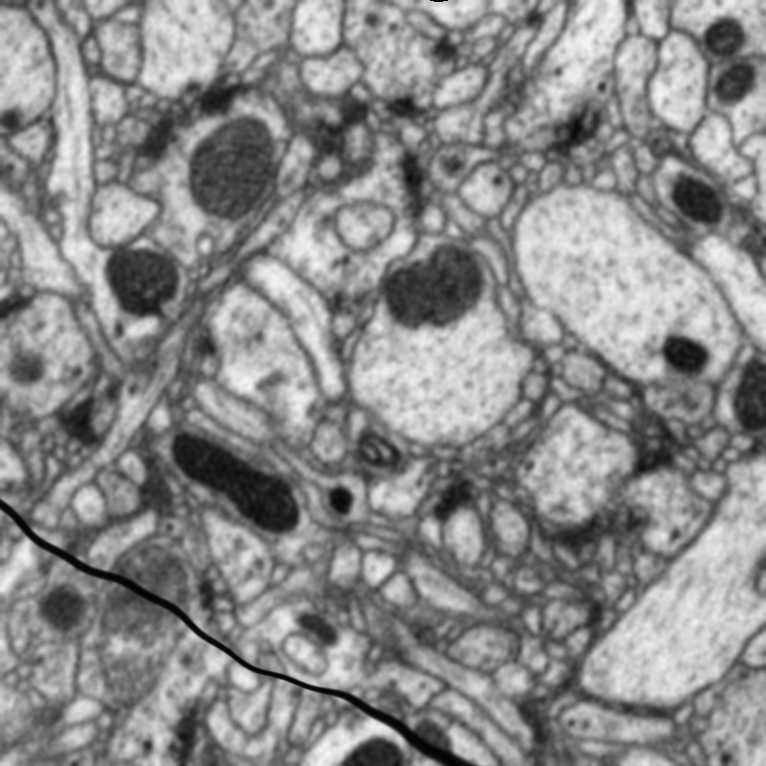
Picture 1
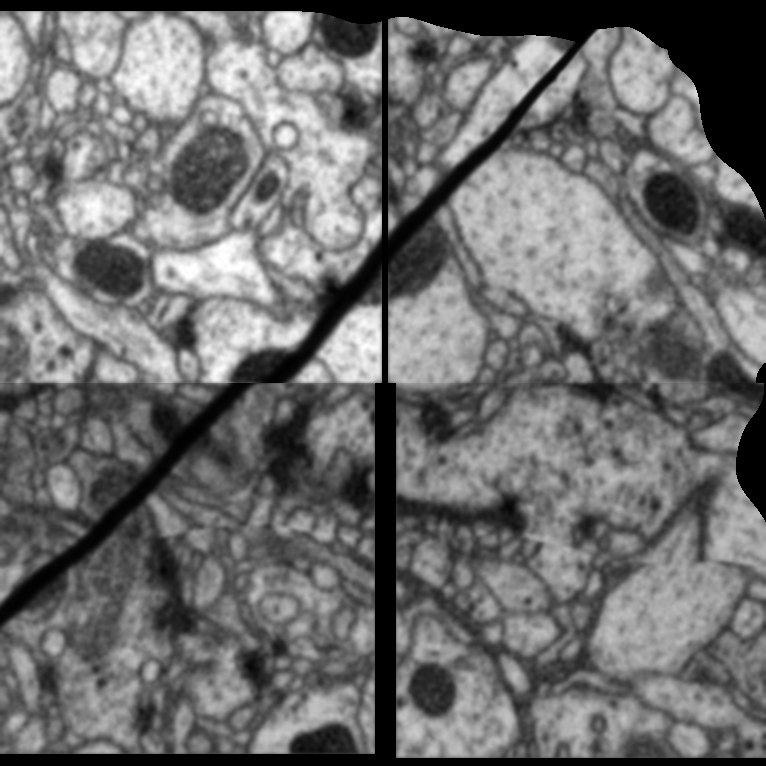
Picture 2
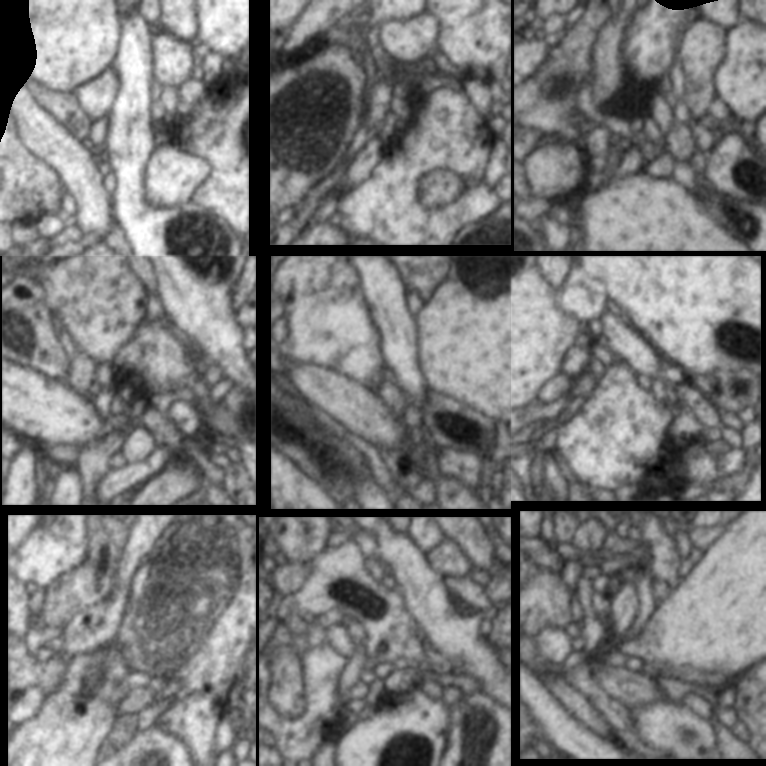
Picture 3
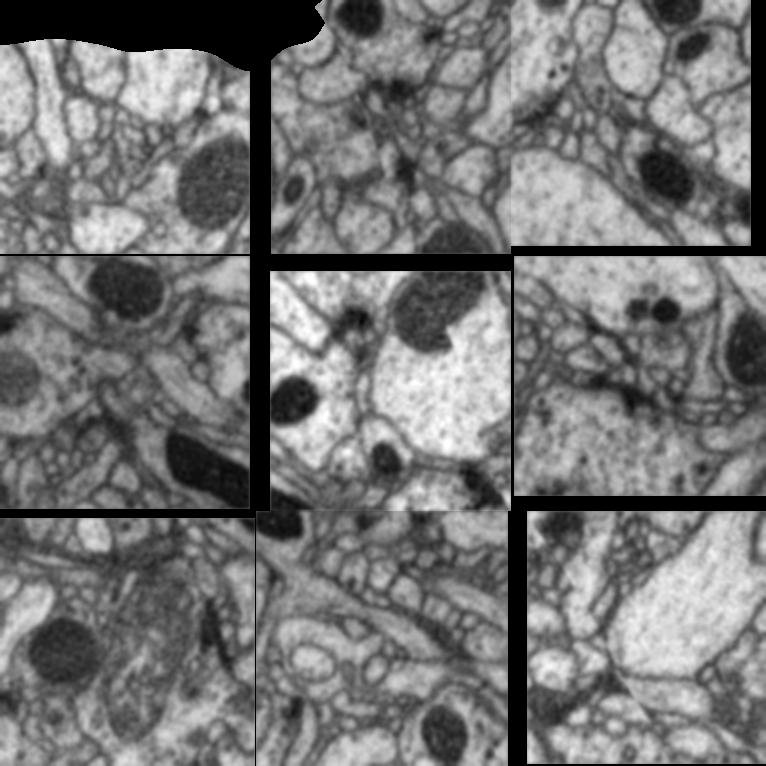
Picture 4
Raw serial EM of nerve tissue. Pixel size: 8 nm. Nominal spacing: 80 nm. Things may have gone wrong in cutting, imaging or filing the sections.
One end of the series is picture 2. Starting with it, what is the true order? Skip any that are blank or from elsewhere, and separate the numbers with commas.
2, 4, 1, 3

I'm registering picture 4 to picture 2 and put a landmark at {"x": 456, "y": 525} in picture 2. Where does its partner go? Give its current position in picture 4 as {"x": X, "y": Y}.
{"x": 491, "y": 569}

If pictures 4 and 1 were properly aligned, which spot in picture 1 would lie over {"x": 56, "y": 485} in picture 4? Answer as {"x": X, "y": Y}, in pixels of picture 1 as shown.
{"x": 59, "y": 470}

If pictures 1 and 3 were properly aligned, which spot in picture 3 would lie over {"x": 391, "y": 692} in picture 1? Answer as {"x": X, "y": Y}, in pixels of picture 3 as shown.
{"x": 435, "y": 665}

